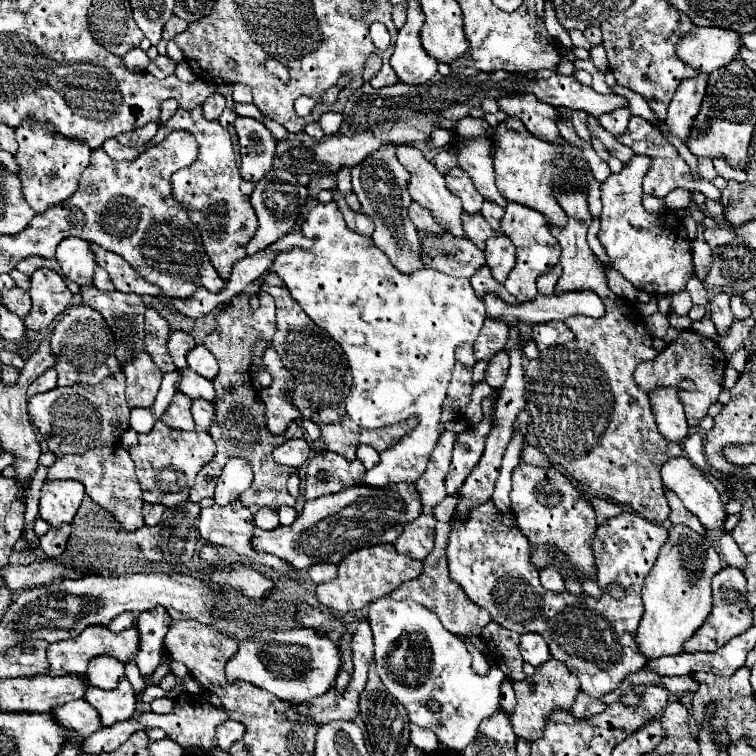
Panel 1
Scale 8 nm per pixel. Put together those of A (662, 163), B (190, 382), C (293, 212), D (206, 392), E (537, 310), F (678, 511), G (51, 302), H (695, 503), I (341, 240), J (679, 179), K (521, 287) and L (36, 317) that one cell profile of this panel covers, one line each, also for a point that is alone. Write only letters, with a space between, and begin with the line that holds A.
A J
B D
C
E
F
G L
H
I
K

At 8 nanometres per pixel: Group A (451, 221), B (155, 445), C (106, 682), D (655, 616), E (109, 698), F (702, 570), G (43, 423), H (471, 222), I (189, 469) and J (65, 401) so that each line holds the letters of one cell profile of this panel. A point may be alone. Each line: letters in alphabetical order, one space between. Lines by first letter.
A
B I
C
D F
E
G J
H

